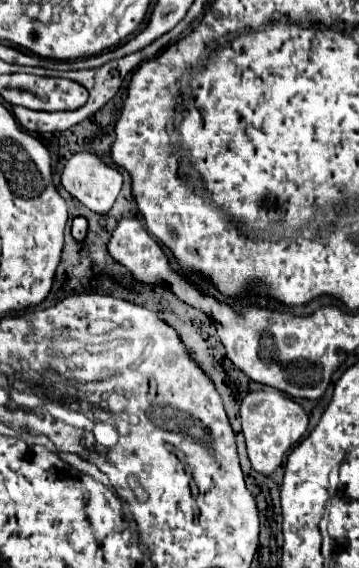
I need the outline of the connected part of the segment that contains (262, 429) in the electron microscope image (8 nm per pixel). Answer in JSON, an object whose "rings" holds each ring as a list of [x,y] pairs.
{"rings":[[[276,389],[248,393],[240,405],[240,418],[252,469],[266,477],[270,477],[282,465],[288,449],[296,447],[308,429],[308,415],[304,409]]]}

